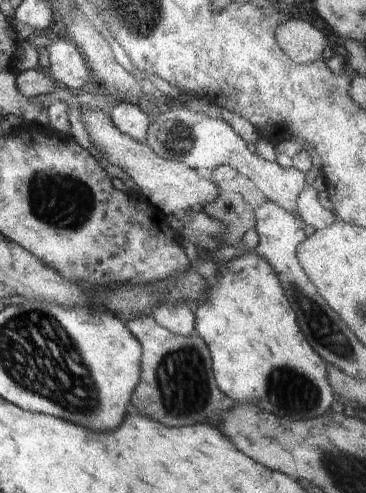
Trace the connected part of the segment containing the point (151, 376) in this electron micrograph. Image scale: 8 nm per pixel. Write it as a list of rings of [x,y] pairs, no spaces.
[[[146,315],[130,318],[125,325],[142,344],[142,378],[132,394],[134,408],[164,426],[208,423],[218,427],[223,413],[230,411],[236,401],[219,389],[212,374],[210,352],[200,336],[174,334]]]

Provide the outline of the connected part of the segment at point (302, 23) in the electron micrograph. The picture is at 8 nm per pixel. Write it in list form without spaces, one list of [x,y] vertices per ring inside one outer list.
[[[290,15],[275,28],[278,46],[294,60],[302,64],[313,63],[321,58],[329,40],[328,32],[322,32],[303,17]]]

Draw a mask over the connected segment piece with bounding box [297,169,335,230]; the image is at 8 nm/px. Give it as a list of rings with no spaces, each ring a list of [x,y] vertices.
[[[310,169],[307,173],[305,189],[297,198],[297,212],[306,226],[322,230],[335,221],[335,216],[318,201],[318,191],[312,186],[316,176],[318,176],[318,170]]]

